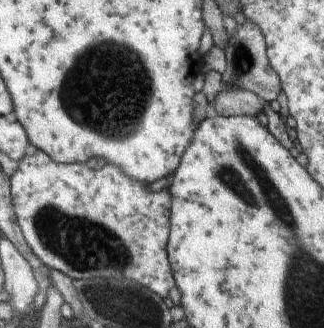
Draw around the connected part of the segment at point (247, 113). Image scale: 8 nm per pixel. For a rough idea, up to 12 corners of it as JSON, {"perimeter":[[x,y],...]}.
{"perimeter":[[225,89],[213,109],[223,117],[257,117],[265,101],[243,89]]}

